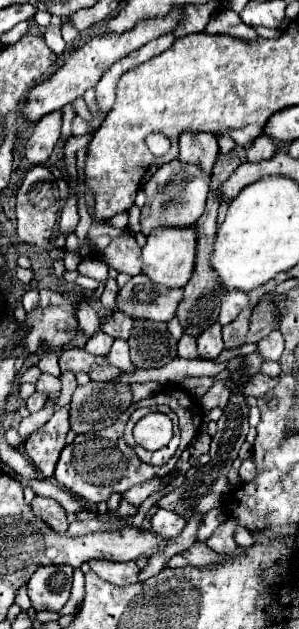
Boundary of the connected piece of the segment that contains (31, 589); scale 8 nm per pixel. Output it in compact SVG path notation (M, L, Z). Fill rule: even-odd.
M50 564L38 568L28 582L28 596L36 610L60 612L70 598L72 566Z

